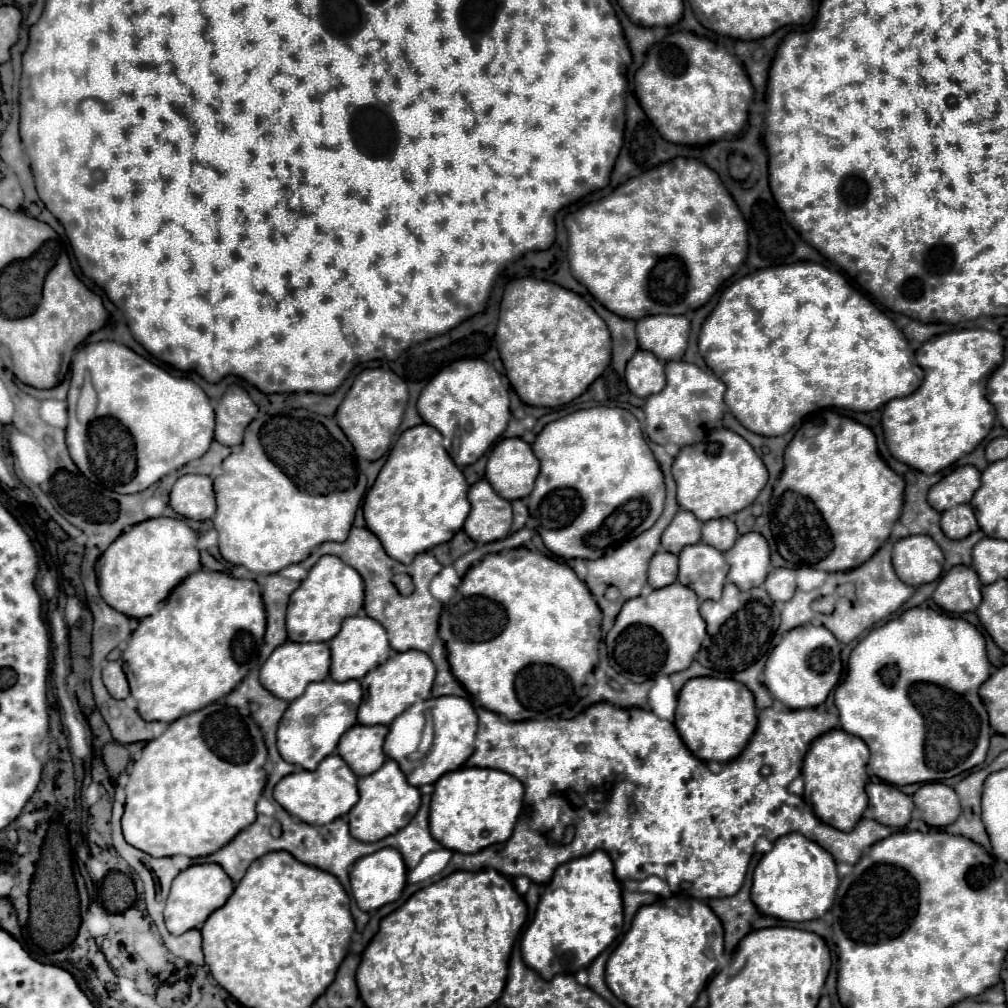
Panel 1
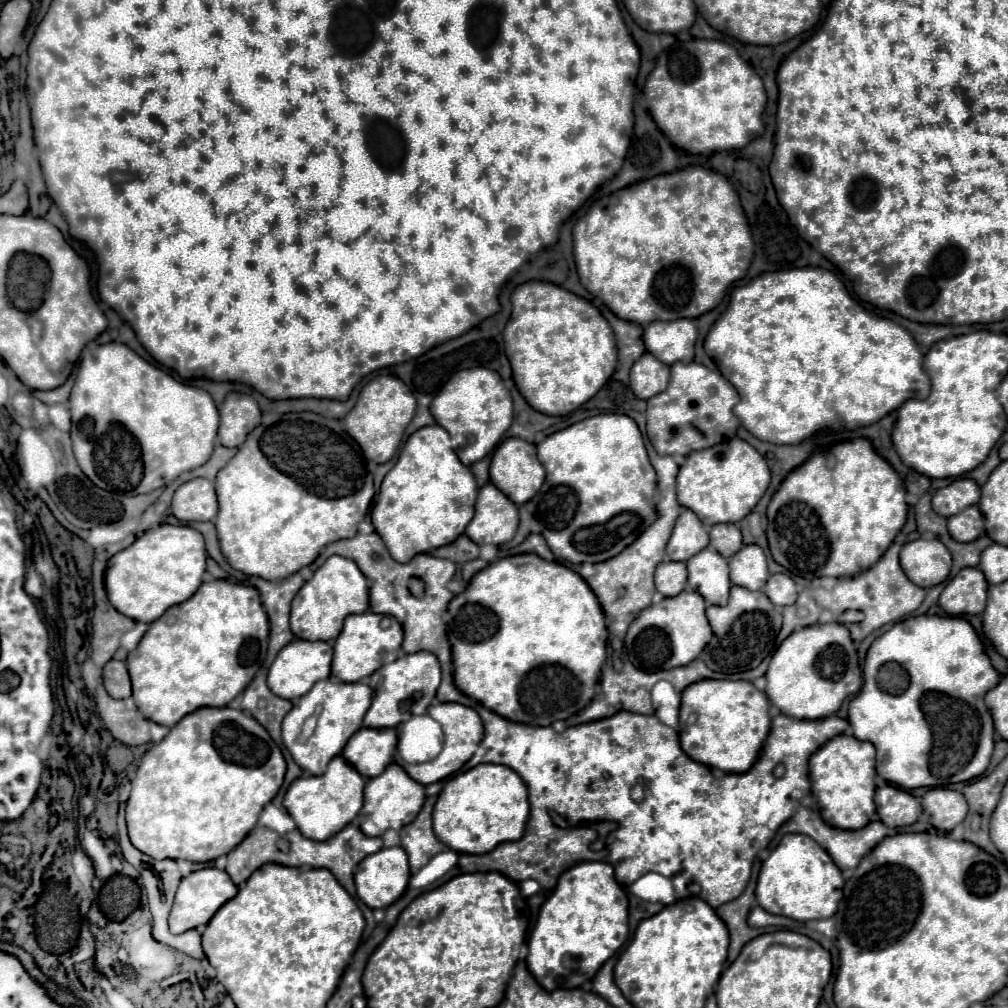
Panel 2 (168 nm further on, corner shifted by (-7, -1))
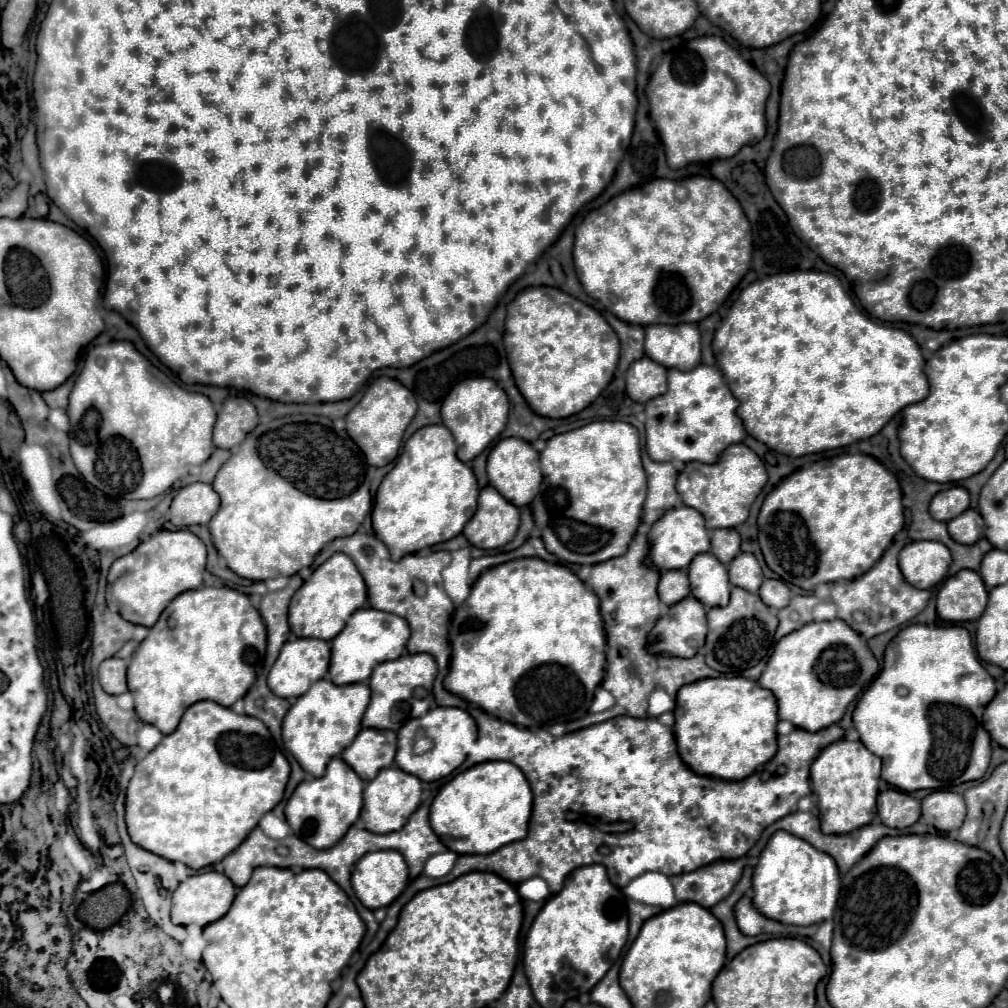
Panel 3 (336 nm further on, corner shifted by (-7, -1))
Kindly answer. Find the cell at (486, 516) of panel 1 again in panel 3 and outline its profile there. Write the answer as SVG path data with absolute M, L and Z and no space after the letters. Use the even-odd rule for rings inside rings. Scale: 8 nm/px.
M486 486L478 498L478 510L464 526L464 536L472 546L492 550L508 544L516 534L516 516L520 524L520 512L508 502L496 488Z

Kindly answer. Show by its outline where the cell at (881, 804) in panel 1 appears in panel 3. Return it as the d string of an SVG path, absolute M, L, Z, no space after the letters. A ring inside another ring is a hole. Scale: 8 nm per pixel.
M888 788L878 794L878 816L890 828L908 828L920 818L920 802L906 792Z

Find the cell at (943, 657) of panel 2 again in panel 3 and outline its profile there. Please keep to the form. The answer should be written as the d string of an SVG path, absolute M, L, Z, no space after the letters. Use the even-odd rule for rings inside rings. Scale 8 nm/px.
M910 624L886 646L882 670L858 700L852 722L864 746L882 758L884 782L904 792L922 788L948 790L964 782L980 780L988 770L992 746L990 734L982 724L982 712L994 694L996 682L978 662L970 632L966 628Z

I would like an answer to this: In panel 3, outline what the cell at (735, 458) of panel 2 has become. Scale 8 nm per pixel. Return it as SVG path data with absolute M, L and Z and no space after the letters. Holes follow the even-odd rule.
M740 442L740 444L728 446L720 454L718 462L714 464L688 462L686 468L678 476L676 490L682 496L682 502L686 506L696 508L704 516L708 530L736 528L748 518L750 506L760 494L760 490L764 488L766 480L768 480L768 474L760 456Z

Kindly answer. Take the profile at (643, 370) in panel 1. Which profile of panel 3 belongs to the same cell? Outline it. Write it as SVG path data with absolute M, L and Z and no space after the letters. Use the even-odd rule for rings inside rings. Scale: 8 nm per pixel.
M648 356L636 360L626 372L626 392L636 402L648 402L666 390L666 368Z

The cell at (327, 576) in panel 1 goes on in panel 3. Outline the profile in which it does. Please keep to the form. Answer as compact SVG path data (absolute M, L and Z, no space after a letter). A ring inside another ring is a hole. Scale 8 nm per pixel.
M346 554L330 556L322 566L314 570L310 580L302 584L302 588L292 596L288 610L288 624L292 632L300 638L320 638L332 640L342 628L344 622L362 608L366 602L366 584L354 562Z

